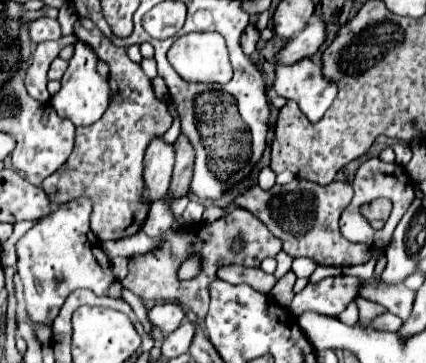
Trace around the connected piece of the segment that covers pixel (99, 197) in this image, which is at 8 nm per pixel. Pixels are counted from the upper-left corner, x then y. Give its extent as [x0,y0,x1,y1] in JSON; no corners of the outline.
[42,19,172,241]

